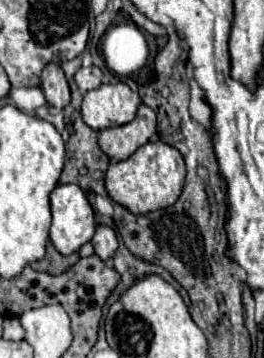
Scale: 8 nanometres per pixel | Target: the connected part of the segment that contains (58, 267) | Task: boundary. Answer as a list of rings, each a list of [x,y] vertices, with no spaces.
[[[49,243],[45,257],[43,257],[41,261],[33,263],[31,267],[33,267],[35,271],[43,271],[43,273],[49,273],[49,275],[61,275],[61,273],[65,273],[69,267],[73,267],[77,261],[79,261],[78,252],[65,257],[65,255],[61,255],[61,253]]]

